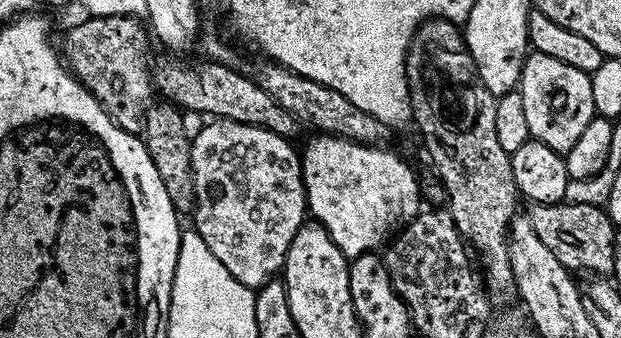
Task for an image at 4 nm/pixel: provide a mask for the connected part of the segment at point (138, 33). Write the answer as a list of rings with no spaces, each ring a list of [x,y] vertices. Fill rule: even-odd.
[[[91,16],[84,24],[75,24],[67,32],[67,37],[61,44],[61,56],[71,75],[76,76],[81,83],[97,98],[101,107],[111,115],[111,120],[121,130],[142,133],[146,126],[148,109],[152,107],[153,68],[147,64],[147,32],[143,29],[144,21],[137,16]]]

